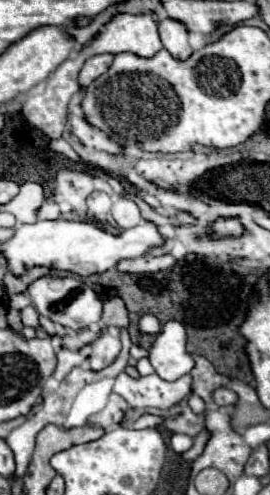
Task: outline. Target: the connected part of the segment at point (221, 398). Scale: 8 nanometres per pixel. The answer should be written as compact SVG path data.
M217 388L213 392L213 402L219 406L219 408L225 408L225 406L233 406L237 402L237 394L229 388Z

